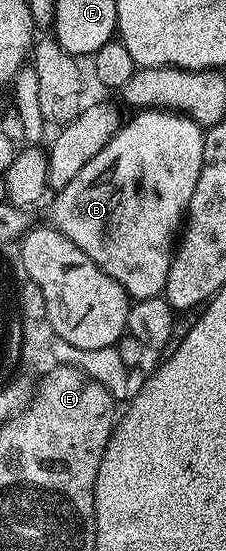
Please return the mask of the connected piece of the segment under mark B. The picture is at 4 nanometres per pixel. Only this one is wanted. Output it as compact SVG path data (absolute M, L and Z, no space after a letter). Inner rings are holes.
M141 110L135 116L137 117L134 120L126 119L122 123L121 129L110 138L107 146L103 146L103 150L99 150L99 154L95 154L95 158L91 158L91 162L87 162L87 166L83 166L83 170L79 170L79 174L75 174L75 178L69 184L69 231L65 236L71 238L71 242L75 242L75 246L79 246L79 250L83 250L83 254L95 261L108 276L115 278L115 282L123 285L134 301L139 301L162 295L165 291L175 241L182 231L183 221L189 211L191 194L195 192L195 182L199 180L201 167L205 164L205 132L191 117L181 115L180 112Z

